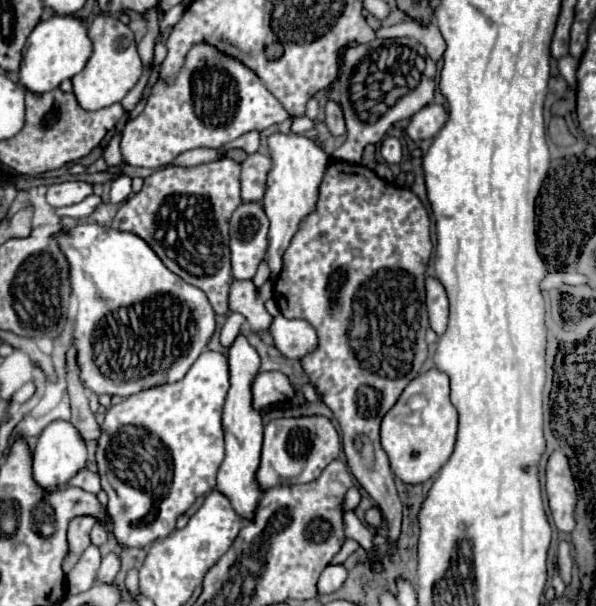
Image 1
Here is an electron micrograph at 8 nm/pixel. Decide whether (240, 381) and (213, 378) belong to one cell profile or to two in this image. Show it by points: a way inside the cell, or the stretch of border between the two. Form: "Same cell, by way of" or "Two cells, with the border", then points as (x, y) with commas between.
Two cells, with the border (223, 460), (225, 456), (225, 444), (224, 431), (222, 428), (222, 410), (230, 387), (229, 368), (226, 354)

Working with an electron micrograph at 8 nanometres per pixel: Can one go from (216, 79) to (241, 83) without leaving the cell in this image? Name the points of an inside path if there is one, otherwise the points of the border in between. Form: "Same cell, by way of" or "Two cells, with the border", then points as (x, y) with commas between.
Same cell, by way of (227, 63), (241, 80)

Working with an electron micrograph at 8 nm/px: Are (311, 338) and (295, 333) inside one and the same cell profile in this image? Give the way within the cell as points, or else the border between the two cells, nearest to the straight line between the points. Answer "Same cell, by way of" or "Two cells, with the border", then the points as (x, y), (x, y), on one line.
Same cell, by way of (304, 333)

